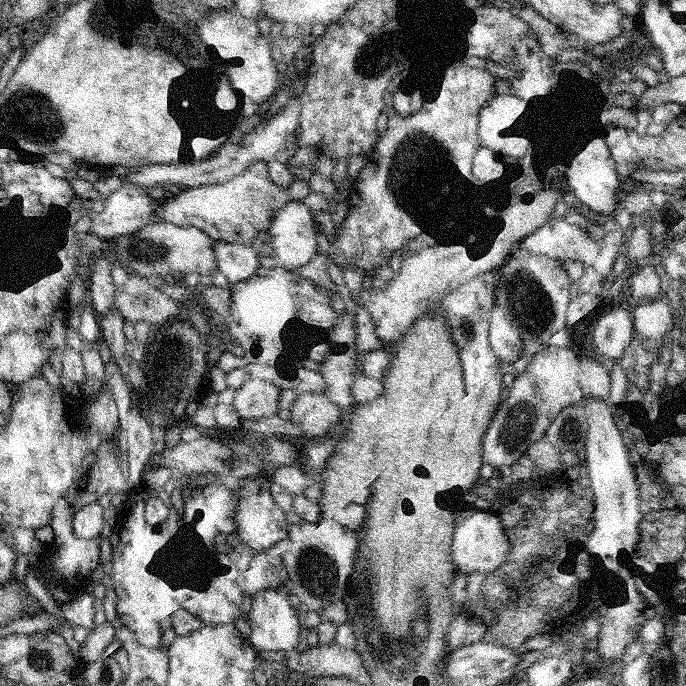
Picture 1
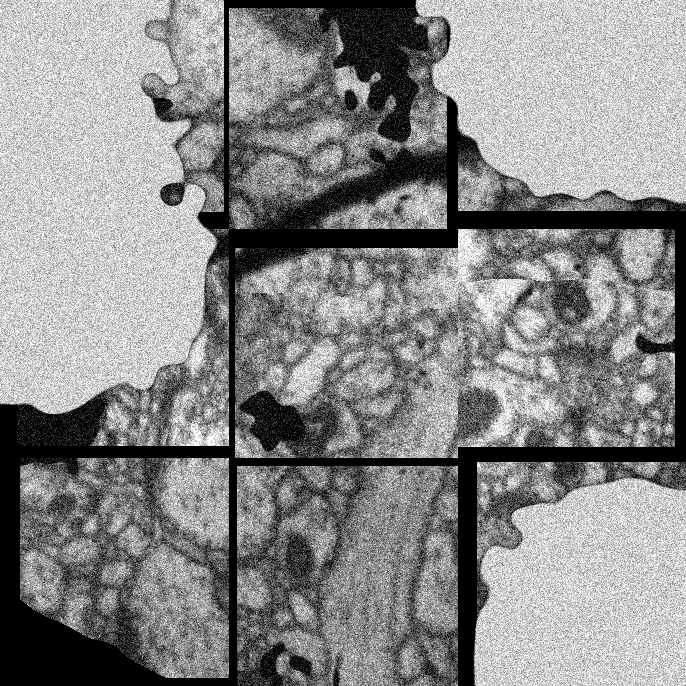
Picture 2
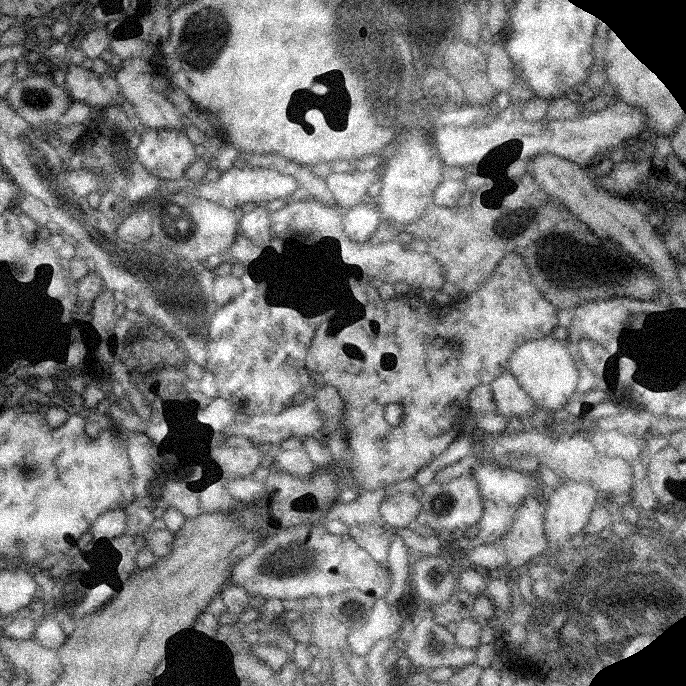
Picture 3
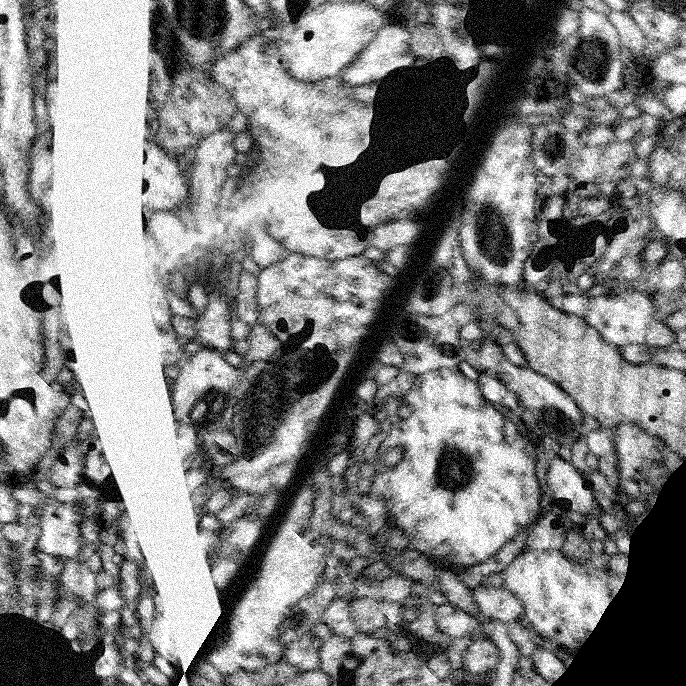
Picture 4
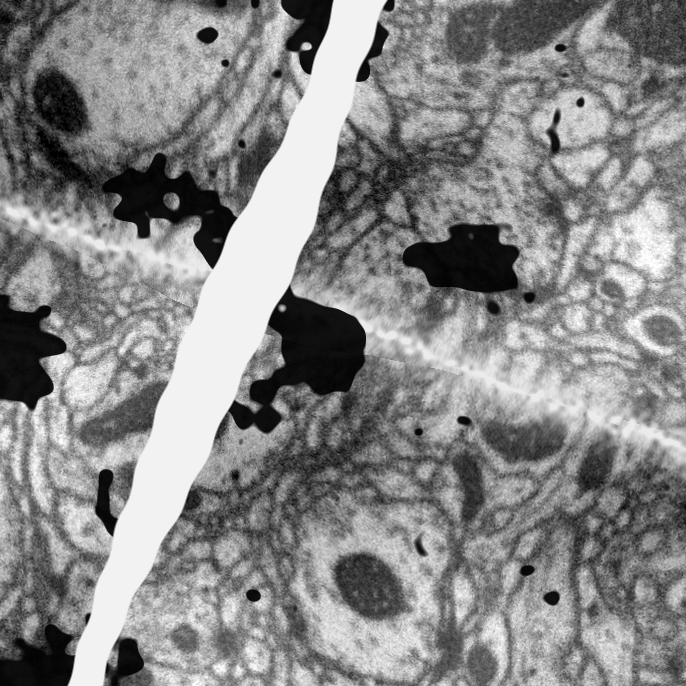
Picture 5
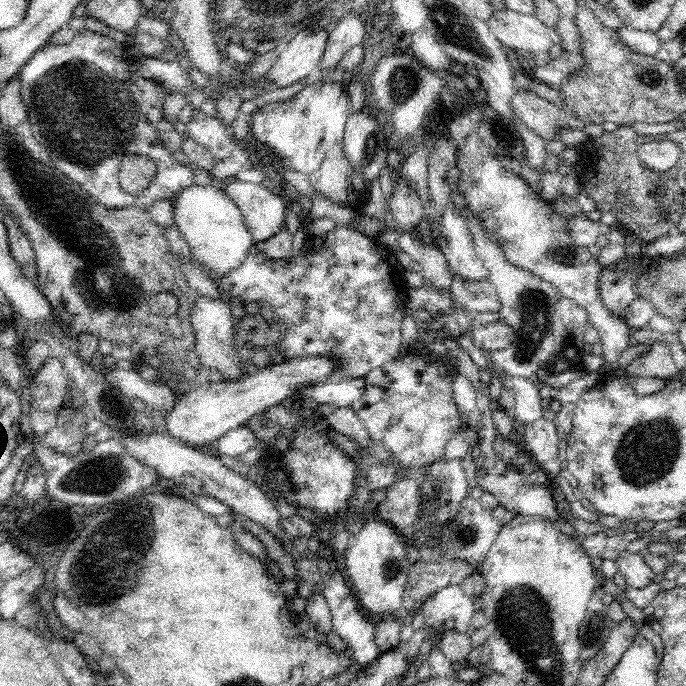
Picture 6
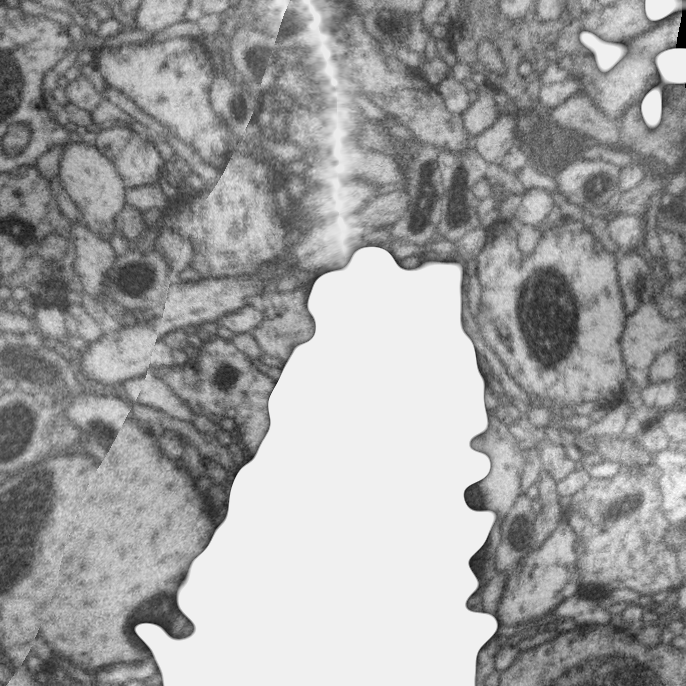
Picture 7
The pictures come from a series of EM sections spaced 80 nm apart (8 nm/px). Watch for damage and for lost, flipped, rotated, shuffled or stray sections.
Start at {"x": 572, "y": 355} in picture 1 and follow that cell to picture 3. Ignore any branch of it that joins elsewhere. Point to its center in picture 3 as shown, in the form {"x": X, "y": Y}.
{"x": 290, "y": 563}

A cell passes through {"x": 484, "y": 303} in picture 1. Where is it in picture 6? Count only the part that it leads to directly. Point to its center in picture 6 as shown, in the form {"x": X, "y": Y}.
{"x": 343, "y": 296}

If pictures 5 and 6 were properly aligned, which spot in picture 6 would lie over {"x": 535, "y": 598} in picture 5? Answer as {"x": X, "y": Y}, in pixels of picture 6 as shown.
{"x": 660, "y": 292}

